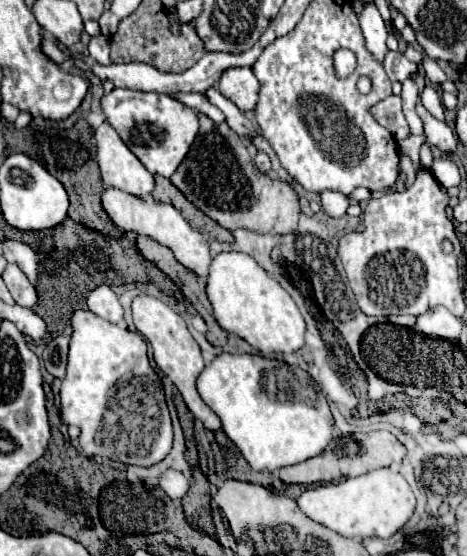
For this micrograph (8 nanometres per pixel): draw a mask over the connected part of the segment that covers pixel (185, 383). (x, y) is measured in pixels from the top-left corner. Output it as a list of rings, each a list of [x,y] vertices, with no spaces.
[[[140,294],[134,298],[132,302],[132,314],[134,314],[134,324],[138,328],[138,332],[152,344],[154,348],[154,360],[158,364],[158,368],[174,382],[174,386],[180,390],[186,406],[190,408],[190,412],[194,414],[194,418],[198,418],[206,430],[220,430],[220,418],[206,406],[206,402],[200,398],[198,390],[196,390],[196,378],[198,374],[204,370],[204,360],[200,354],[200,346],[196,344],[196,340],[192,338],[192,334],[186,328],[186,322],[162,300],[152,298],[148,294]]]

